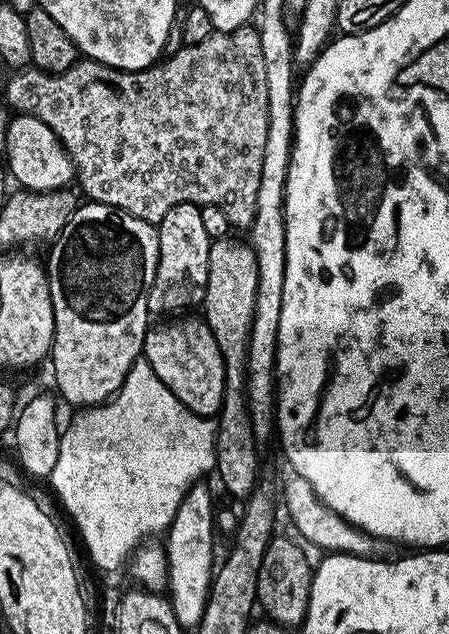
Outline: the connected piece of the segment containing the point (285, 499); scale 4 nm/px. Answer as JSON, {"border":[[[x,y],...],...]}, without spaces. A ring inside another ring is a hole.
{"border":[[[295,474],[289,475],[282,492],[282,508],[288,511],[288,520],[295,532],[302,534],[310,542],[316,543],[326,554],[343,554],[346,556],[366,556],[369,558],[384,558],[389,555],[390,545],[386,540],[377,540],[375,536],[368,536],[360,528],[354,527],[346,518],[334,514],[330,506],[326,506],[314,494],[310,482],[306,478]]]}

